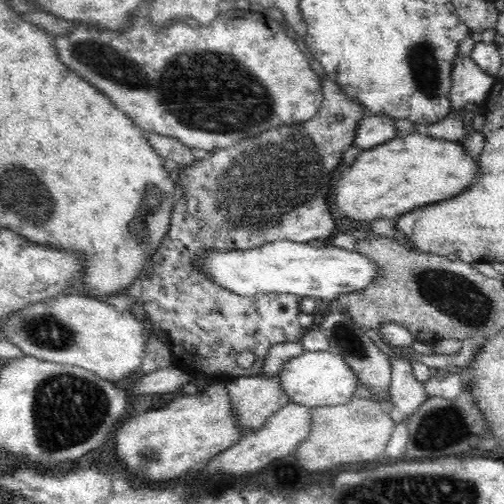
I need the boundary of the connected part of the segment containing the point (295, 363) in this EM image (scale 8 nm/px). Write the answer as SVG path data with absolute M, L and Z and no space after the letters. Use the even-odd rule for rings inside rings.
M330 349L316 352L304 350L302 355L285 363L282 371L278 372L278 377L280 377L280 385L286 391L290 402L307 407L346 404L354 398L356 390L362 388L362 383L358 375L354 373L354 369L348 367L348 363L342 359L342 356Z

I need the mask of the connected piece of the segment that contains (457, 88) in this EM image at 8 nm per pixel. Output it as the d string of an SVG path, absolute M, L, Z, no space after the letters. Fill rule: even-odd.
M471 57L454 60L451 78L452 90L448 95L454 112L464 109L468 102L483 104L497 79L486 75Z

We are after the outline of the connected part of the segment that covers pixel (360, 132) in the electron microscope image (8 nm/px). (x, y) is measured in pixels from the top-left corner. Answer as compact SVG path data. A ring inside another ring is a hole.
M366 115L354 132L353 144L360 150L368 150L396 138L396 121L390 116Z

